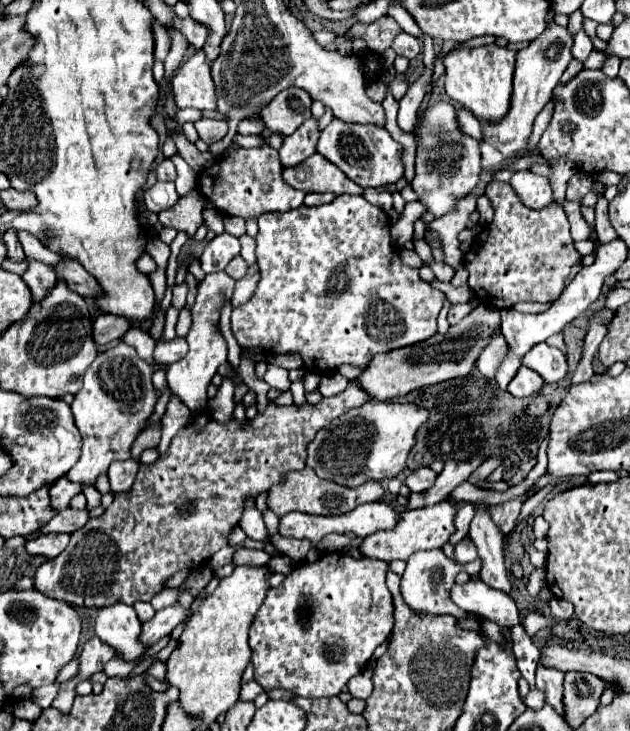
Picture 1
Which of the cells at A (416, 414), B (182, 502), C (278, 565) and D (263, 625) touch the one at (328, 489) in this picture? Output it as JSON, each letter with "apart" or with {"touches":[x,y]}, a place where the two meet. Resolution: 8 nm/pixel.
{"A":{"touches":[335,482]},"B":{"touches":[284,475]},"C":"apart","D":"apart"}

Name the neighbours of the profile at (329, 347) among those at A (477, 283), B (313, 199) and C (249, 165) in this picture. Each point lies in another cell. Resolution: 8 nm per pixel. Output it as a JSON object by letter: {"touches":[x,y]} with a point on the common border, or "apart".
{"A":"apart","B":{"touches":[320,204]},"C":{"touches":[281,211]}}

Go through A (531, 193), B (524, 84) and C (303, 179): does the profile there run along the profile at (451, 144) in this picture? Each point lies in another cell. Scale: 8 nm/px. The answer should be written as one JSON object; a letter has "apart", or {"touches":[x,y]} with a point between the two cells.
{"A":"apart","B":{"touches":[479,156]},"C":"apart"}

